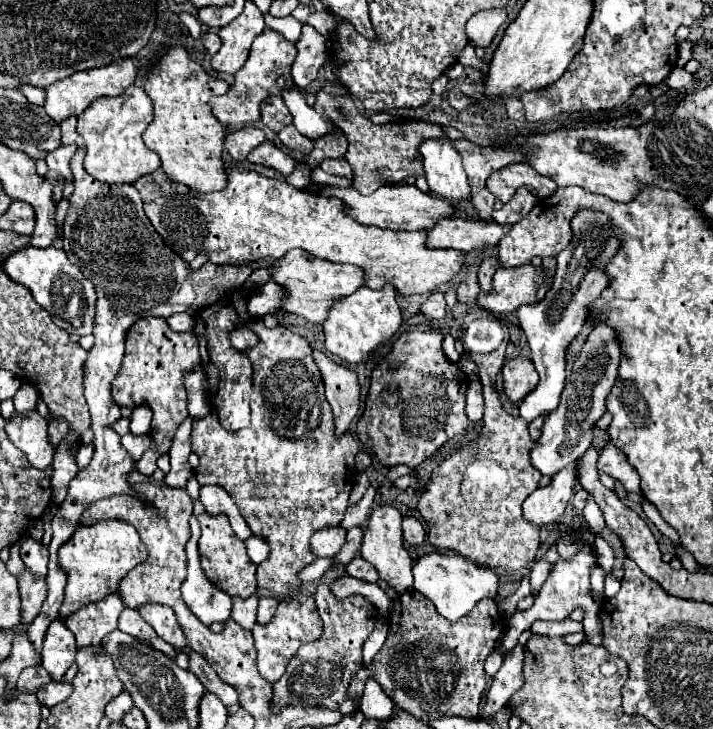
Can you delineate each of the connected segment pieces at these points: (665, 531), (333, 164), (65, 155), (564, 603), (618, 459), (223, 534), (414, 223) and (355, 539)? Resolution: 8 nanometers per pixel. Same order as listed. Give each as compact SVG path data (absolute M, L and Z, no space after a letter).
M644 499L642 502L642 509L647 518L657 527L657 529L670 540L675 541L678 546L682 546L680 544L680 539L678 533L670 527L664 520L661 518L657 508L650 503L648 500Z
M322 160L320 168L332 176L340 176L340 178L346 178L350 182L354 180L354 170L346 160Z
M70 144L70 146L60 146L58 150L50 152L50 156L46 156L46 162L48 162L48 168L62 174L66 182L72 182L72 170L70 170L70 160L72 156L76 154L78 146L76 144Z
M584 546L580 552L576 552L570 560L558 560L552 564L552 570L542 586L542 590L536 594L538 598L534 600L534 606L528 608L528 610L518 610L514 612L514 616L506 622L506 628L504 628L504 634L500 636L498 644L500 644L500 652L506 654L510 648L514 648L518 636L528 630L532 626L534 620L564 620L568 618L568 614L574 610L574 608L582 608L584 610L584 632L586 632L586 638L588 642L596 644L596 646L602 646L602 620L598 616L600 612L600 606L594 602L592 598L592 588L590 588L590 572L598 568L598 554L594 552L592 546Z
M606 444L598 458L598 470L610 474L614 480L620 480L626 490L640 490L640 476L634 472L634 468L626 462L626 456L616 450L612 444Z
M202 512L198 516L200 526L202 526L202 536L198 540L198 554L200 554L200 564L206 576L210 578L212 584L216 584L220 590L228 592L230 596L240 596L248 598L250 594L256 592L256 564L248 558L244 542L234 534L230 528L230 522L226 516L210 516Z
M386 184L370 196L362 196L354 186L348 186L348 188L318 186L318 192L320 194L328 192L330 196L336 196L338 200L342 200L346 208L346 216L350 216L352 220L360 224L372 224L380 228L392 228L392 230L424 230L424 228L428 230L440 218L450 216L452 212L452 206L446 200L434 194L424 194L416 186L408 186L408 184Z
M352 527L348 530L346 542L342 552L336 556L336 564L348 564L360 550L363 539L363 530L361 527Z

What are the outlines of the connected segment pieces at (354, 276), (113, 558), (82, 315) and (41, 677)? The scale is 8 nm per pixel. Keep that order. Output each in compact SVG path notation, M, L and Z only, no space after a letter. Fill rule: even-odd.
M294 248L286 256L276 260L270 266L270 274L272 274L272 282L280 284L284 290L284 298L282 298L280 308L290 314L302 316L314 324L322 324L326 320L330 304L336 298L348 296L350 292L364 286L364 272L360 268L350 266L350 264L336 264L336 262L320 260L316 256L306 254L300 248Z
M102 520L92 526L80 526L74 532L74 536L66 544L62 544L58 552L58 564L68 576L68 582L64 588L64 602L60 608L60 618L66 620L76 610L102 600L110 592L116 592L118 582L128 574L128 570L144 562L146 556L148 552L138 532L126 522Z
M26 246L22 250L16 250L8 254L8 258L2 262L2 270L10 276L10 280L26 286L36 302L46 308L52 316L52 322L66 330L68 334L90 334L92 332L92 316L94 316L94 286L90 280L82 276L78 268L74 268L66 252L62 248L34 248Z
M34 666L34 668L26 668L18 680L18 686L16 690L18 692L28 692L28 694L34 694L42 684L50 682L50 674L44 670L44 666Z

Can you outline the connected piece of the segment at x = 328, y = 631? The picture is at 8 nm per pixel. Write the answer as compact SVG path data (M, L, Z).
M322 578L314 592L318 614L324 622L324 632L318 640L302 646L290 660L284 676L274 682L274 712L286 704L298 702L338 710L348 696L352 676L362 668L362 646L376 626L376 616L370 614L370 602L364 596L352 594L346 598L336 598L332 594L332 584L332 580Z

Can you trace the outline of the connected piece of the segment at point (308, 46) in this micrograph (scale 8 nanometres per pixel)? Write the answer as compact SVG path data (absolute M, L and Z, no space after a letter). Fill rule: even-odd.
M304 24L296 48L298 56L292 64L292 78L298 87L306 88L318 78L318 70L328 60L328 44L314 26Z

